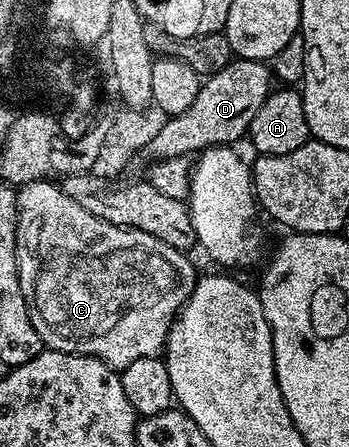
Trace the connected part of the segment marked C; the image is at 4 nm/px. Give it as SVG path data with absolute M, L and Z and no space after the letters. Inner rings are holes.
M56 182L26 183L20 188L18 196L20 226L22 228L37 227L37 259L41 262L41 272L33 283L33 291L31 287L31 314L42 344L51 351L90 355L118 373L124 371L127 365L131 365L131 361L139 361L143 357L160 356L165 350L165 343L169 340L169 331L173 327L173 322L178 319L185 308L185 303L192 297L193 290L197 287L199 271L193 268L192 261L185 256L188 254L182 248L167 245L159 241L159 237L151 237L151 233L136 231L133 227L111 225L95 217L74 196L66 193L62 188L61 192L53 183Z

